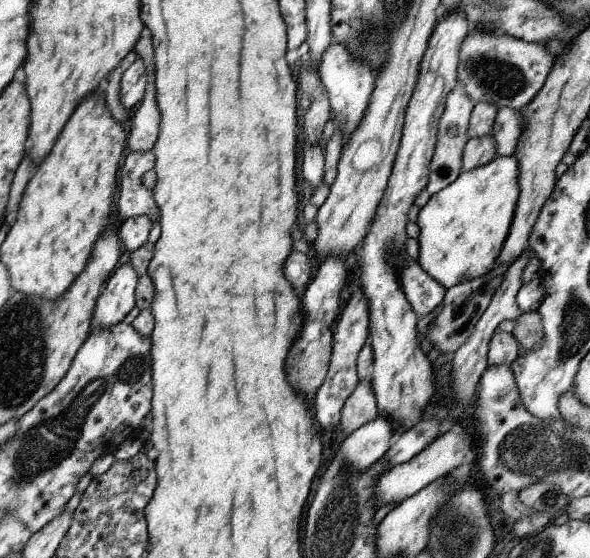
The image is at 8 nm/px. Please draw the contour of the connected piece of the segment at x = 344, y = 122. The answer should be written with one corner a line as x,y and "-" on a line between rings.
332,42
323,53
318,73
322,88
327,93
330,107
336,114
334,121
336,129
342,131
344,143
361,122
363,113
367,108
371,93
374,89
374,75
367,64
356,61
356,58
347,52
346,45
341,42

